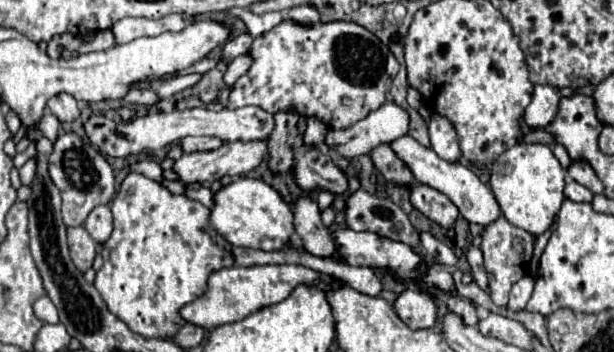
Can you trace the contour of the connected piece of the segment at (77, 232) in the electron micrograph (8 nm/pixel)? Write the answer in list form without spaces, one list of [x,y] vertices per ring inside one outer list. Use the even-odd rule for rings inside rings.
[[[83,226],[67,228],[67,242],[69,242],[73,264],[77,266],[77,270],[87,272],[93,266],[97,254],[97,242],[89,236],[89,232]]]

